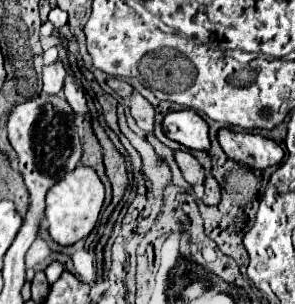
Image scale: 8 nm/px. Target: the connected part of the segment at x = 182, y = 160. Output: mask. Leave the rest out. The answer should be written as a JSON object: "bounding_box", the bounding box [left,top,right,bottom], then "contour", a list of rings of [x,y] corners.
{"bounding_box":[176,151,204,185],"contour":[[[176,151],[176,163],[184,175],[184,179],[190,183],[190,185],[196,185],[196,183],[202,183],[204,181],[204,169],[202,165],[186,151]]]}

